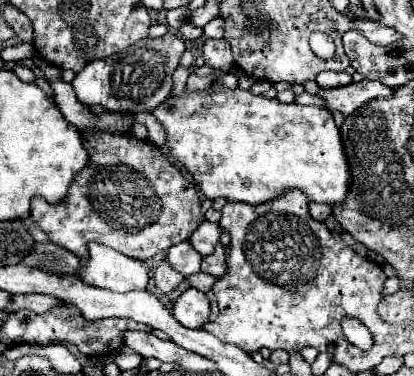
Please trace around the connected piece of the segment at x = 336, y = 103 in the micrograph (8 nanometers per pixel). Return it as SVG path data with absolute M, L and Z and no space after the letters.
M362 80L362 82L352 82L352 84L330 88L330 90L320 88L316 92L316 96L320 96L324 100L324 108L326 110L330 110L330 112L336 110L342 116L348 116L356 108L360 108L362 104L366 104L366 102L370 102L374 98L392 96L392 88L384 86L382 82Z

